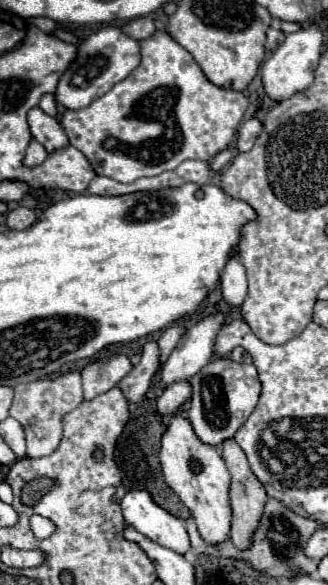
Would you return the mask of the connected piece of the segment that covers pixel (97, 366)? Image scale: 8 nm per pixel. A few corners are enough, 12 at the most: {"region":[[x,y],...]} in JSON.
{"region":[[126,355],[82,369],[84,399],[110,391],[132,369]]}

